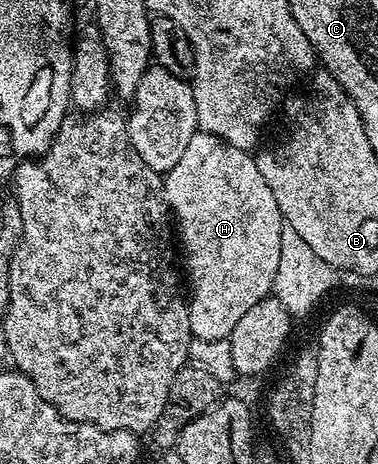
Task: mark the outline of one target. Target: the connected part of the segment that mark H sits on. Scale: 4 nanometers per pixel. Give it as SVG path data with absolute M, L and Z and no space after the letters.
M205 133L194 135L192 141L188 141L188 146L184 148L180 161L176 161L176 165L172 165L172 169L165 172L162 193L169 214L176 224L177 238L178 235L182 238L182 251L186 254L186 267L184 263L184 271L185 274L186 271L190 274L188 302L190 305L191 336L195 339L203 339L204 341L229 339L232 329L236 329L236 321L240 321L240 317L244 317L244 313L248 313L248 309L252 309L252 305L256 305L262 299L267 298L273 289L273 278L276 277L276 268L280 265L280 233L284 226L282 214L276 205L276 197L272 197L272 189L268 189L268 181L264 181L264 177L258 168L258 160L251 152L236 149L224 142L220 137Z

